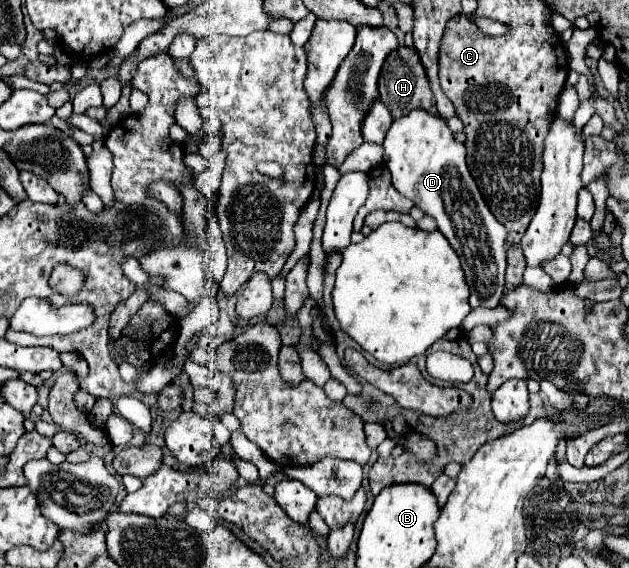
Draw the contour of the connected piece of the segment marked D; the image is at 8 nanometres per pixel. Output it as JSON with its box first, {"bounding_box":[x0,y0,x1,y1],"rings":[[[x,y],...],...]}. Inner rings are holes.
{"bounding_box":[384,108,506,306],"rings":[[[414,108],[406,116],[396,118],[386,132],[384,162],[392,172],[396,190],[400,190],[406,198],[412,198],[424,214],[436,220],[438,230],[448,238],[450,246],[460,256],[462,270],[470,286],[470,306],[498,306],[504,294],[506,230],[488,210],[466,166],[466,148],[456,142],[448,122],[442,116],[422,108]]]}

